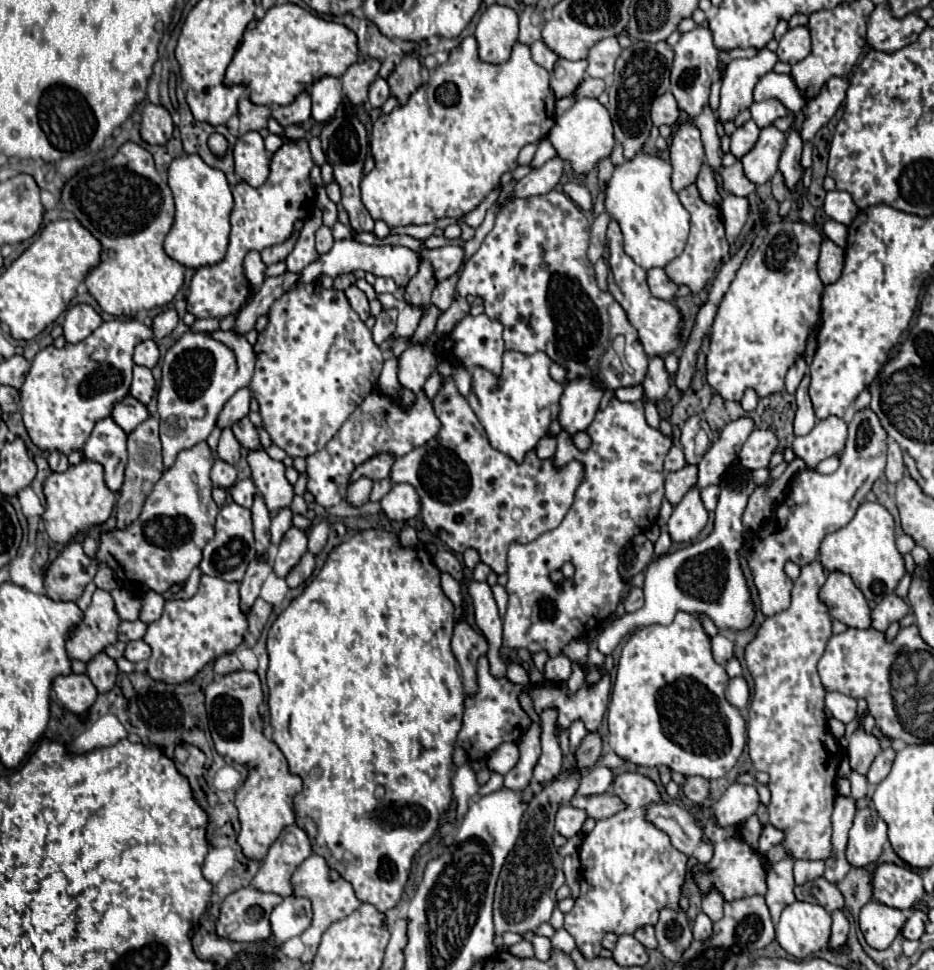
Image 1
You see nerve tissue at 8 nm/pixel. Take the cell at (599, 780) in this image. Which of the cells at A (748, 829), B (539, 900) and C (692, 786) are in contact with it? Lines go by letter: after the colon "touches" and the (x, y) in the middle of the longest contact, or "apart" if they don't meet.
A: apart
B: touches (583, 774)
C: apart

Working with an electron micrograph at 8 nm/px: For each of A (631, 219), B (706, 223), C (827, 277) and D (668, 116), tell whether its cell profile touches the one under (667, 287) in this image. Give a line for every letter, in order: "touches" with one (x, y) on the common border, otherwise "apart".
A: touches (654, 267)
B: touches (670, 278)
C: apart
D: apart

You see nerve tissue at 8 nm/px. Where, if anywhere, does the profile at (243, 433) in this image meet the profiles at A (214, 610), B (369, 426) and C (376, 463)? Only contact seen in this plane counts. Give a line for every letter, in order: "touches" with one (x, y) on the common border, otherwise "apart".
A: apart
B: apart
C: apart

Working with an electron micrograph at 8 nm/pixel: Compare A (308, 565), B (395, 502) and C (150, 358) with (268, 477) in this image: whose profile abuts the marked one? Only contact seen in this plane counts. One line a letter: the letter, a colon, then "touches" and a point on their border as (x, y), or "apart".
A: apart
B: apart
C: apart

